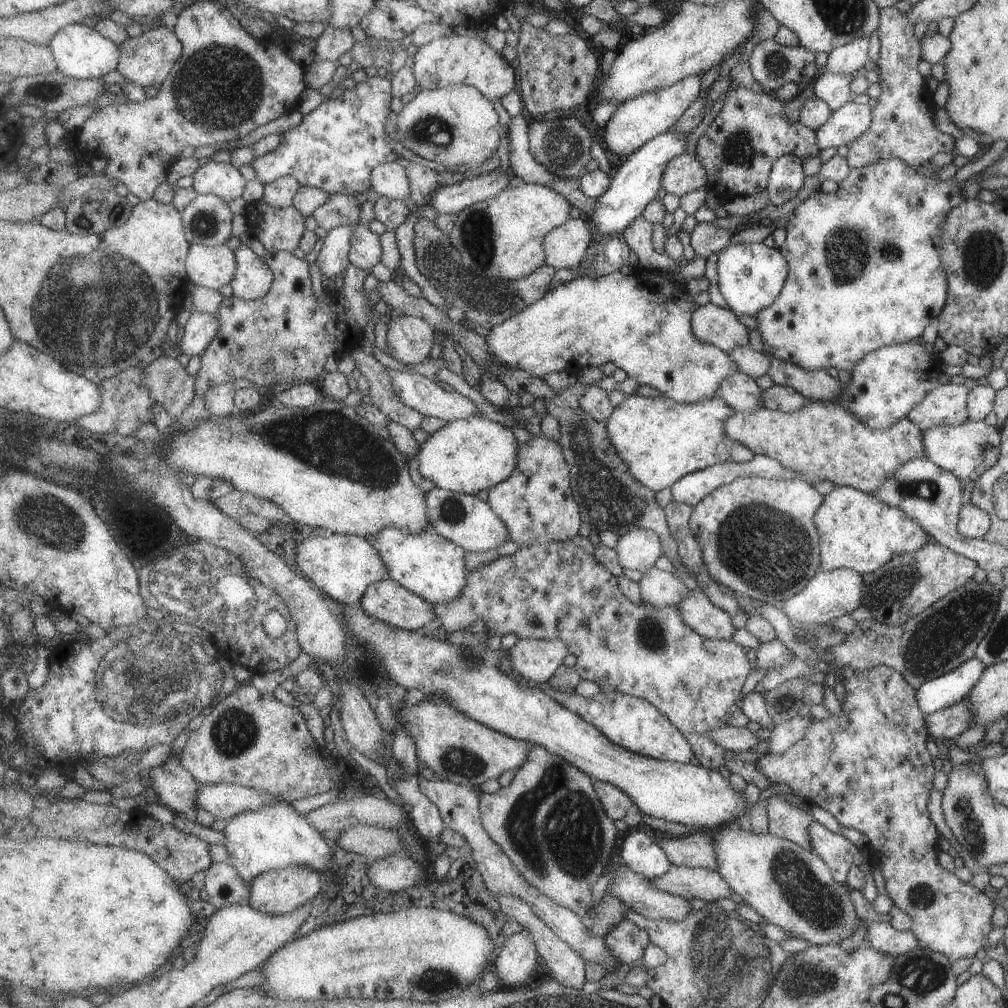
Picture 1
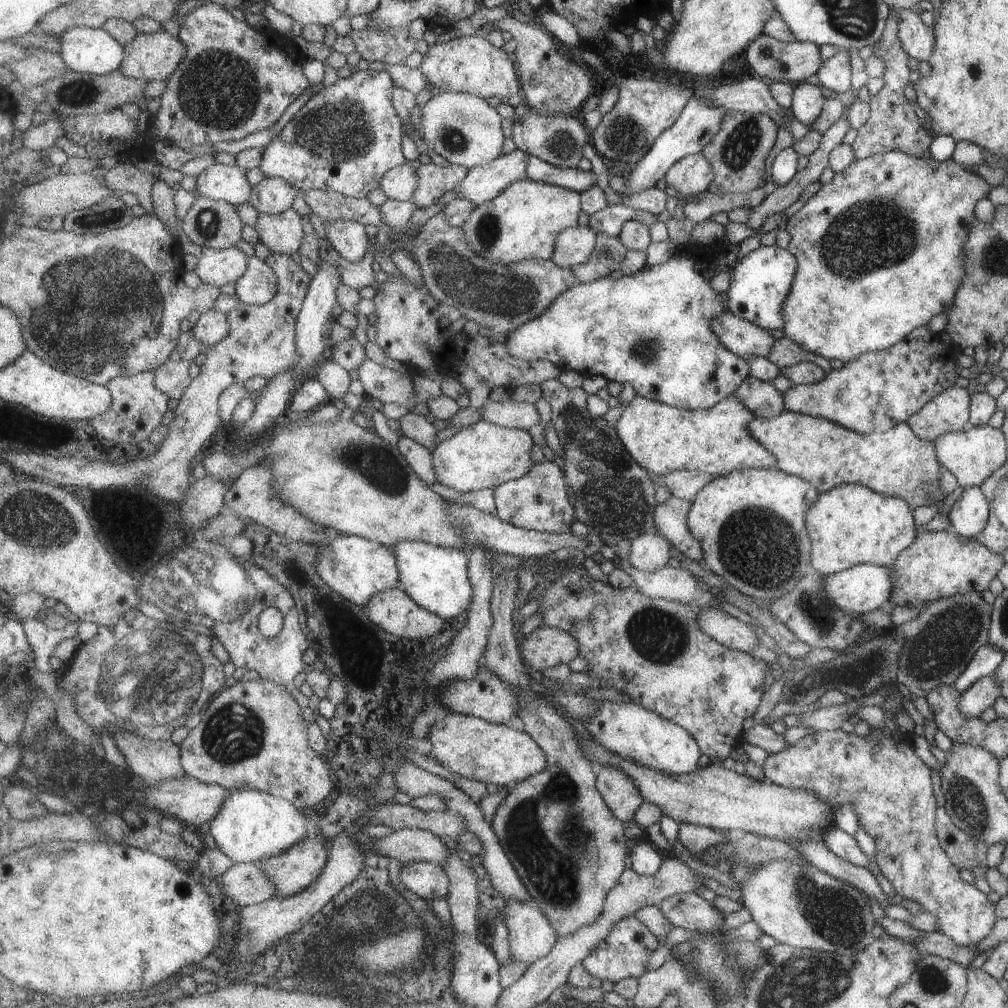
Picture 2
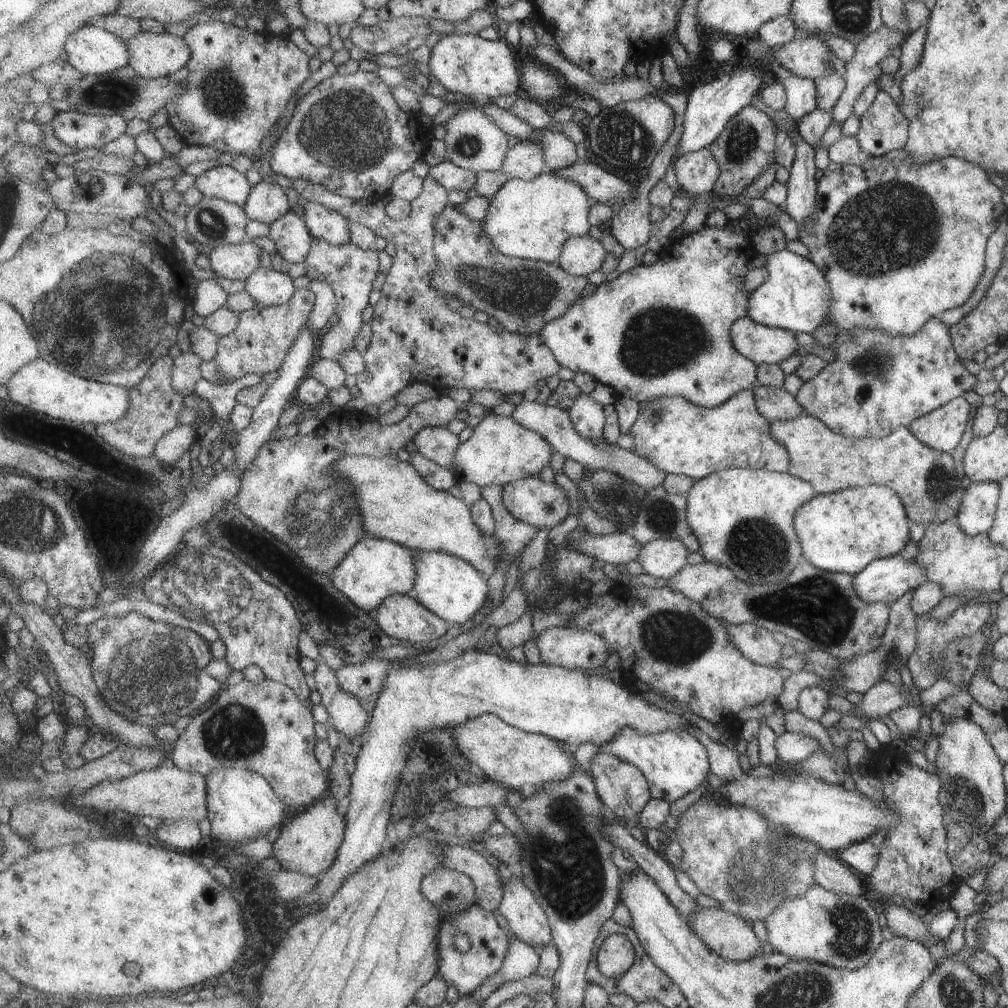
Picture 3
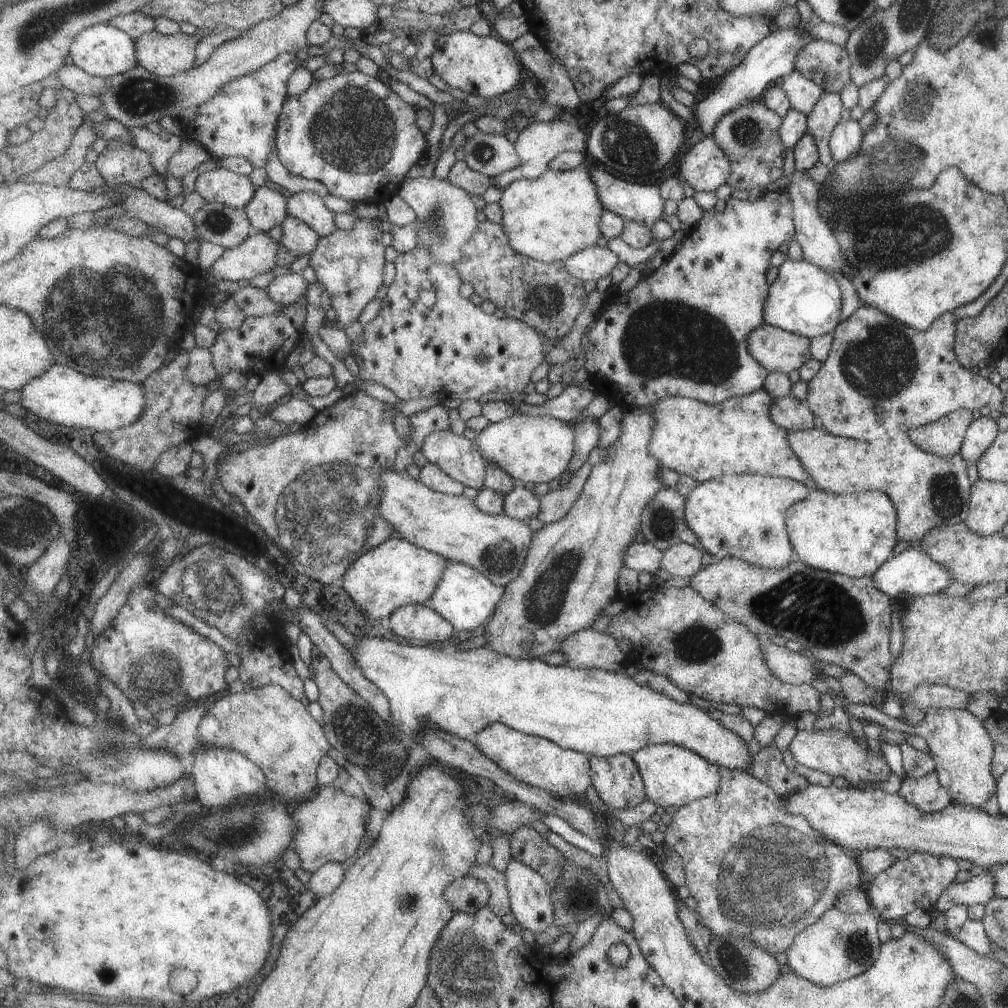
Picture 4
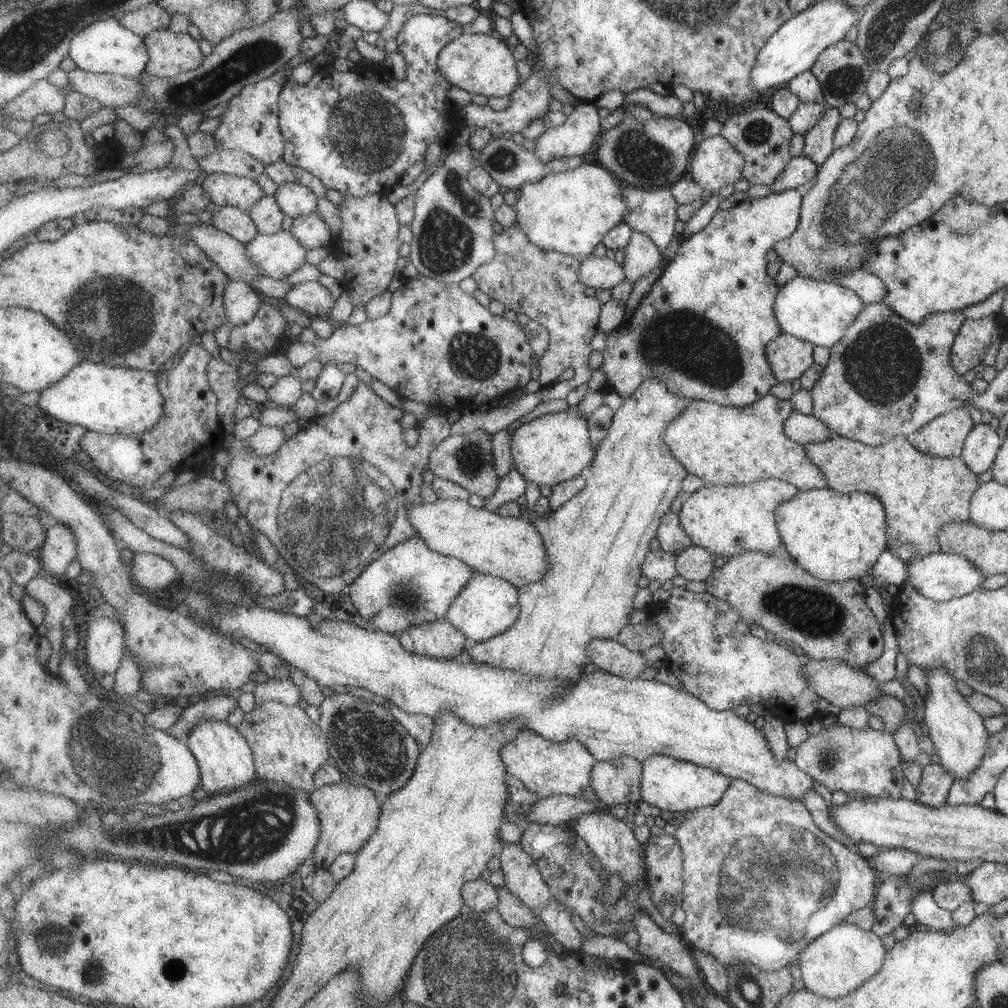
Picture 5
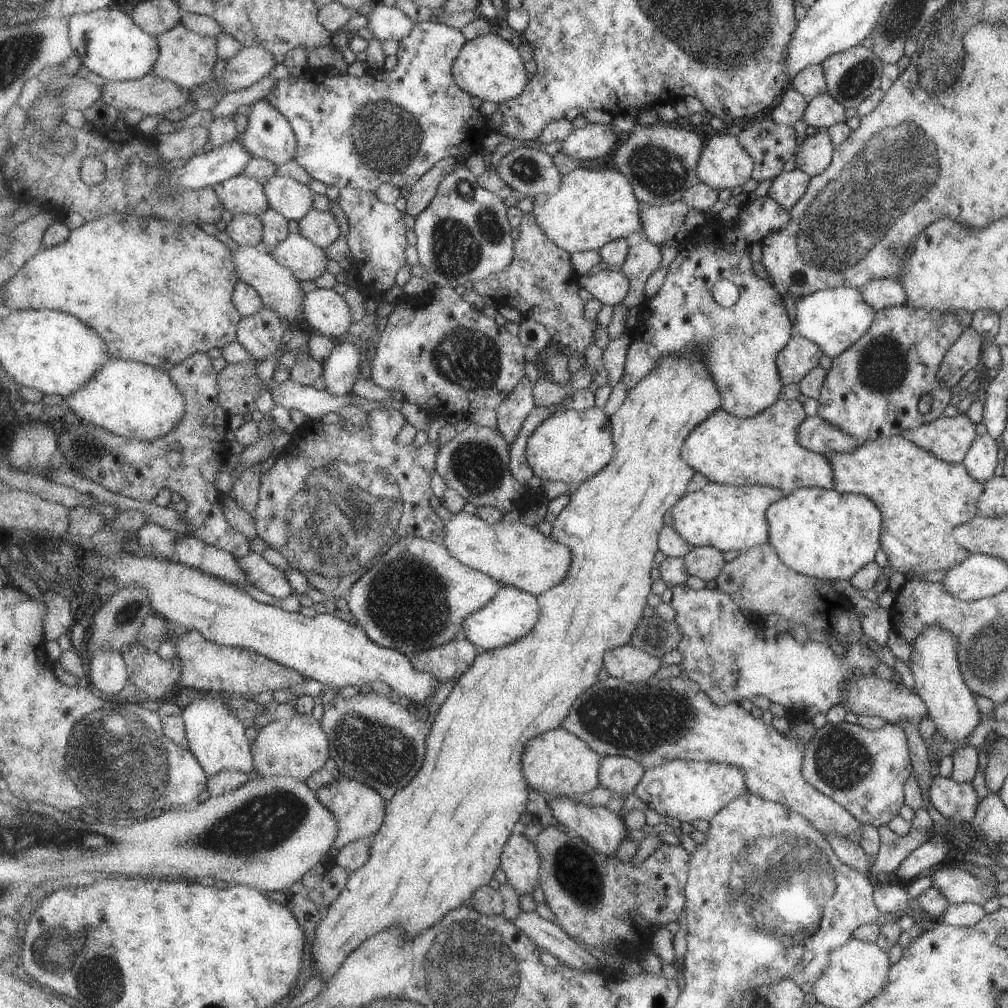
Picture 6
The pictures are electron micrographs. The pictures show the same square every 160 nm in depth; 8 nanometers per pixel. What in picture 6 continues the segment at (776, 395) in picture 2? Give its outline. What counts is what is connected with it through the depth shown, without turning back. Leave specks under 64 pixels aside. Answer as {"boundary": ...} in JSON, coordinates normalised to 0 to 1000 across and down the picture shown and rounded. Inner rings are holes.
{"boundary":[[[813,412],[800,414],[791,426],[792,439],[808,449],[841,449],[856,440],[847,433],[842,433],[835,426],[814,416]]]}

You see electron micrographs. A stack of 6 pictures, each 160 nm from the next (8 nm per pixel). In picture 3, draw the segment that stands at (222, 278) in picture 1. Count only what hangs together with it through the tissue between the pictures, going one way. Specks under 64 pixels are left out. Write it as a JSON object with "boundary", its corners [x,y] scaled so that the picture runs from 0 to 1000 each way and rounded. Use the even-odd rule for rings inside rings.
{"boundary":[[[250,239],[207,248],[214,274],[243,279],[259,264],[259,252],[261,247]]]}

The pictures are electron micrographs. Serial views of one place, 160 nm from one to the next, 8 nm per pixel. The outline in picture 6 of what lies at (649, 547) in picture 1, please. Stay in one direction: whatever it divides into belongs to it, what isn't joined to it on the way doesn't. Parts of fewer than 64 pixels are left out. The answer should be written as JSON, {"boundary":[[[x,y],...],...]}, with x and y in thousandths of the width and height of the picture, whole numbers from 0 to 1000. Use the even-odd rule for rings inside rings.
{"boundary":[[[688,543],[679,553],[685,570],[691,571],[699,577],[711,575],[717,563],[722,559],[717,548],[709,543]]]}

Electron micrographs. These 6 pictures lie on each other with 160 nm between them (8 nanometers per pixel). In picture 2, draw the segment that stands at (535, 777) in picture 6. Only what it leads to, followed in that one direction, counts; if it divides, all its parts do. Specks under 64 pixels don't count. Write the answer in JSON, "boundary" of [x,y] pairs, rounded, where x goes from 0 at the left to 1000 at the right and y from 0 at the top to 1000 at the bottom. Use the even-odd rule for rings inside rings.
{"boundary":[[[445,705],[426,724],[425,733],[429,739],[426,750],[449,768],[465,774],[508,781],[517,774],[539,766],[545,757],[542,747],[529,731],[522,725],[509,724],[502,718],[487,717],[469,709]]]}

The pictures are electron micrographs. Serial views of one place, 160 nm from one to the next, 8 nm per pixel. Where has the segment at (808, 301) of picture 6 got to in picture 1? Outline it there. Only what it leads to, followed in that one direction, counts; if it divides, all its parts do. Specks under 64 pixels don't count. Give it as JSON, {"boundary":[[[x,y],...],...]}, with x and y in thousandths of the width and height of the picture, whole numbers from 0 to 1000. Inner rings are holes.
{"boundary":[[[757,241],[725,242],[713,250],[711,263],[714,290],[717,292],[723,306],[733,313],[742,312],[749,314],[752,310],[767,301],[773,289],[776,288],[776,282],[779,280],[780,274],[783,272],[783,263],[774,248],[769,245],[763,246]]]}

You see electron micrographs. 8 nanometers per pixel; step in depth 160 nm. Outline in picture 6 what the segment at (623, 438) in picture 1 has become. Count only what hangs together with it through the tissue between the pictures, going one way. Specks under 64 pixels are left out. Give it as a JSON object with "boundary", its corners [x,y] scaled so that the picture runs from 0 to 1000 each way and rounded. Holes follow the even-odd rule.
{"boundary":[[[771,396],[761,407],[748,414],[732,414],[718,405],[711,406],[682,434],[677,442],[677,453],[690,466],[700,470],[705,479],[718,481],[761,481],[779,490],[791,485],[811,483],[827,484],[827,469],[823,457],[816,450],[798,445],[792,439],[792,423],[800,416],[796,401],[787,397]]]}

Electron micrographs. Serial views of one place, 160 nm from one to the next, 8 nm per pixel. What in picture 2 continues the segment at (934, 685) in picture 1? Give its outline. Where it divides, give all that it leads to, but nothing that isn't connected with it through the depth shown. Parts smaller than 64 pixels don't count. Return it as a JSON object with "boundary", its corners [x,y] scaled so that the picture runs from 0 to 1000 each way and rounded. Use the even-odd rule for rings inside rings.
{"boundary":[[[975,639],[970,646],[966,648],[965,654],[958,660],[958,666],[945,675],[941,681],[947,683],[951,688],[963,682],[965,677],[969,677],[975,671],[983,671],[991,657],[995,654],[995,647],[991,643]]]}

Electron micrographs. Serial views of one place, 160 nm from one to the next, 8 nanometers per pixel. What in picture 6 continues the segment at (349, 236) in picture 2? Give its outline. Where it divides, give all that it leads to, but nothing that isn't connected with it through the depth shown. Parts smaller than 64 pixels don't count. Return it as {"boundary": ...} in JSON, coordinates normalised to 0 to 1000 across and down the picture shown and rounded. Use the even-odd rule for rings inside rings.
{"boundary":[[[274,173],[263,187],[269,206],[281,211],[292,223],[312,206],[313,191],[292,177]]]}

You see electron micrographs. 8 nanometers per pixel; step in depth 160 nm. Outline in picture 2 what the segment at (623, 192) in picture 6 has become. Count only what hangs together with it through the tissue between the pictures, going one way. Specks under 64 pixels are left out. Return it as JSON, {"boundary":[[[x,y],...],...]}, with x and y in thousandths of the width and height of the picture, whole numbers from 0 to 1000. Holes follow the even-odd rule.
{"boundary":[[[517,179],[507,183],[490,198],[473,204],[458,227],[467,248],[491,262],[548,258],[554,235],[559,228],[574,224],[576,209],[576,191],[536,180]]]}

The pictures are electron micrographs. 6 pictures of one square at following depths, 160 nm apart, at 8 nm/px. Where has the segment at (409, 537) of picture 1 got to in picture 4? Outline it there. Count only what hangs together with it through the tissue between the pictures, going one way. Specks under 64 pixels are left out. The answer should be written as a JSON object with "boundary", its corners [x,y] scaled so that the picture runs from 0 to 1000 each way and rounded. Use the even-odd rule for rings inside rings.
{"boundary":[[[444,556],[439,573],[436,576],[433,586],[422,599],[429,602],[438,611],[440,611],[454,626],[475,625],[490,610],[494,599],[499,595],[502,582],[492,580],[485,575],[475,564],[461,559],[453,559]]]}

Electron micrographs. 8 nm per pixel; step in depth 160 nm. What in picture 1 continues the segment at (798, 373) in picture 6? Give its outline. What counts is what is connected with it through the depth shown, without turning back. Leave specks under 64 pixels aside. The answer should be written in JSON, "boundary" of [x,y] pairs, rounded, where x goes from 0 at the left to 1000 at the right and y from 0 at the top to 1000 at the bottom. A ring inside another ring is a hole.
{"boundary":[[[703,301],[691,307],[687,322],[696,340],[706,341],[724,350],[732,343],[743,342],[743,326],[735,321],[732,312]]]}

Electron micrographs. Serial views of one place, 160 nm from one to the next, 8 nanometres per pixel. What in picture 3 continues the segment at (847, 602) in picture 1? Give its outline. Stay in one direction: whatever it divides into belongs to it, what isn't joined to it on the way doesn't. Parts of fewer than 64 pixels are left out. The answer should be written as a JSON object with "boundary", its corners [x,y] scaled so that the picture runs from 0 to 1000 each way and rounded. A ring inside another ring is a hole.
{"boundary":[[[890,550],[865,556],[847,571],[845,582],[855,596],[883,600],[894,590],[906,587],[919,573],[919,565],[907,555],[897,557]]]}

